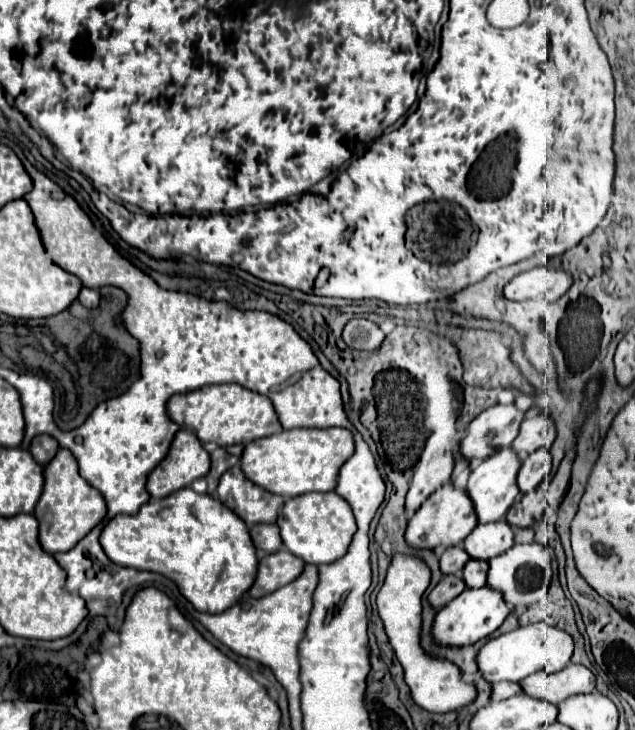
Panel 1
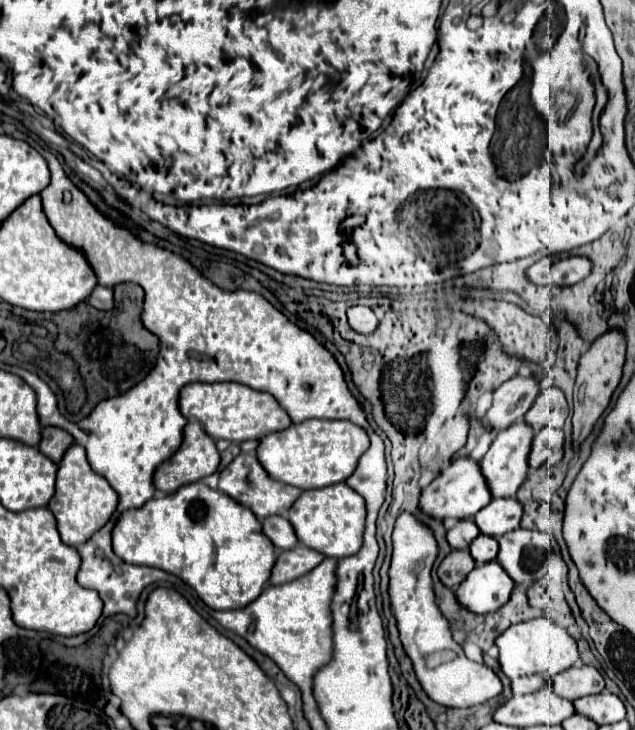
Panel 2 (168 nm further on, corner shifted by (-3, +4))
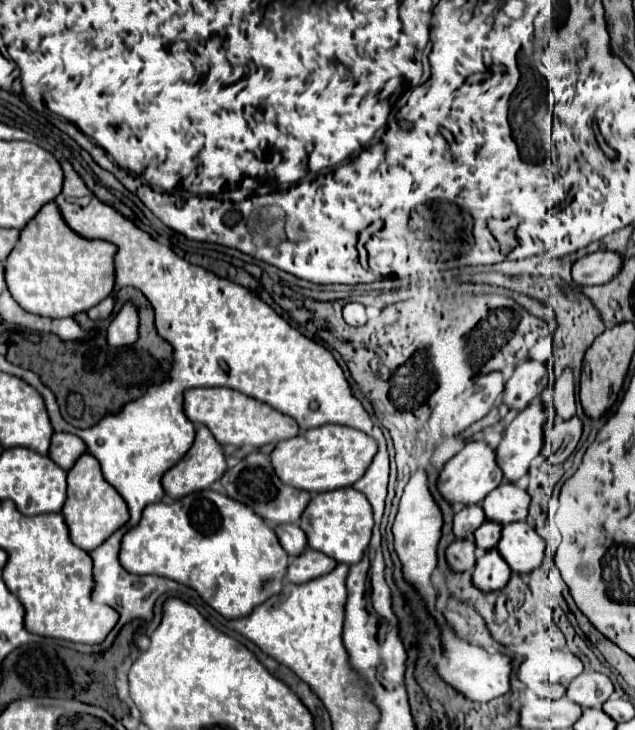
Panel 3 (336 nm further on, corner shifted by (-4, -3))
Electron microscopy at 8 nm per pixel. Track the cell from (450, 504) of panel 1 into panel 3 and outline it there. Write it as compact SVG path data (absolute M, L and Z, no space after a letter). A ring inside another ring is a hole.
M474 440L474 442L466 442L466 446L444 464L438 478L438 490L450 504L456 504L456 502L462 502L466 506L480 504L488 496L488 492L494 490L502 482L502 478L504 476L502 476L500 466L496 464L494 448L484 442Z

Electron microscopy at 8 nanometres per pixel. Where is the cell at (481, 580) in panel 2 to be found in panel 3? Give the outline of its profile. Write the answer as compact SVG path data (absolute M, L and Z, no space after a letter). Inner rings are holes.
M496 548L478 554L474 578L472 578L478 588L482 588L486 592L500 590L506 586L508 578L510 578L510 566L506 564L506 560L502 560L502 556Z

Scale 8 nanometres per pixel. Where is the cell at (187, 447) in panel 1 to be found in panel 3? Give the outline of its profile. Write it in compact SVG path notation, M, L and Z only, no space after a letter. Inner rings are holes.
M198 424L192 448L174 468L164 474L162 486L168 496L178 500L190 492L206 490L212 482L220 480L224 472L226 458L222 446L206 426Z

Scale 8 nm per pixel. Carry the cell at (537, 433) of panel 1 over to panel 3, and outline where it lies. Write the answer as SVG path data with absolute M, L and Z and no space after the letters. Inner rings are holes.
M566 368L556 384L554 384L554 408L556 414L564 420L572 418L576 414L576 398L574 398L574 372L572 368Z

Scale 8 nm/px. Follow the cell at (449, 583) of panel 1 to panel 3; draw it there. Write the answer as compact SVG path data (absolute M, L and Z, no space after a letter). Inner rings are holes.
M454 540L446 550L446 558L448 558L450 568L456 572L472 570L474 562L476 562L474 550L476 550L474 540Z

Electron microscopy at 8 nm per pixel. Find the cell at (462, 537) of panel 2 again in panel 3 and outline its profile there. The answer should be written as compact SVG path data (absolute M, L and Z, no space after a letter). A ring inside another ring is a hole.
M464 506L462 510L456 512L454 516L454 534L456 538L470 538L474 536L474 530L486 520L482 506Z

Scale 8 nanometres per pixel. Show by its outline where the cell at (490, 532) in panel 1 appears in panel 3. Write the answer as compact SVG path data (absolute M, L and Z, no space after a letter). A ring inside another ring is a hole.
M502 482L482 502L486 518L494 520L494 522L500 522L500 524L526 520L528 504L530 504L528 492L520 490L514 482Z

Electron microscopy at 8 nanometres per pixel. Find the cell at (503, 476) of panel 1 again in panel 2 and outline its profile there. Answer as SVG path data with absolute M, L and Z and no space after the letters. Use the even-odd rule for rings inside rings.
M517 421L515 425L511 425L509 429L501 431L495 437L489 451L485 453L485 457L479 463L481 473L489 485L491 497L515 497L517 489L523 485L523 481L527 477L527 469L529 469L527 455L531 451L531 441L533 441L533 429L523 421Z

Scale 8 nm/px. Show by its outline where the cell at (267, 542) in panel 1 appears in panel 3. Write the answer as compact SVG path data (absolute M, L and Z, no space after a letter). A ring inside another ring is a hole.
M280 524L280 526L276 526L276 534L280 538L282 548L290 556L302 554L306 550L306 546L308 546L308 538L306 538L304 530L298 524Z

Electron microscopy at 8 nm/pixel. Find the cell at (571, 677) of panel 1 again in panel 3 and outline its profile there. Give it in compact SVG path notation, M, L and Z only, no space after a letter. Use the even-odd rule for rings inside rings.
M582 672L568 684L566 696L582 708L602 706L614 692L614 684L606 674Z

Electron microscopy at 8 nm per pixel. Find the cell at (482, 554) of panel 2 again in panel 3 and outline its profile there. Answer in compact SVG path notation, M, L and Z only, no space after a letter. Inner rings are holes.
M486 520L486 522L474 532L474 536L476 536L476 546L478 546L480 550L494 548L494 546L498 544L498 540L500 540L500 530L502 530L500 524L494 524L494 522L488 522L488 520Z

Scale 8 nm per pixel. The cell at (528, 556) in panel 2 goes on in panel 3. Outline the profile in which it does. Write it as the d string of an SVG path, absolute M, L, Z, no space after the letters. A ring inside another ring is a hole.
M518 522L502 528L502 538L496 548L512 572L530 574L542 564L546 544L528 522Z

